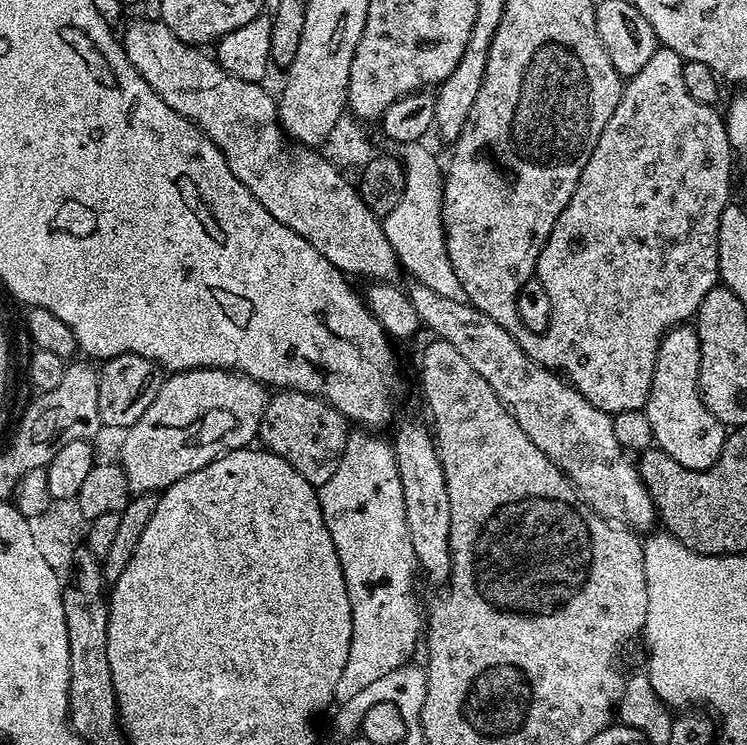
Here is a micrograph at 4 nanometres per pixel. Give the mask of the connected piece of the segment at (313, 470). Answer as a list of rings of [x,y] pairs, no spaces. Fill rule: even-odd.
[[[276,390],[264,407],[258,440],[267,451],[290,462],[306,482],[319,486],[333,477],[342,460],[350,431],[349,421],[330,402],[305,392]]]

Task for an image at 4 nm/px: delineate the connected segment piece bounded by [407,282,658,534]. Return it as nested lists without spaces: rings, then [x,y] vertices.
[[[416,282],[412,286],[407,293],[414,310],[418,310],[421,325],[429,328],[433,337],[455,346],[462,358],[490,382],[494,394],[508,407],[518,426],[526,430],[526,438],[563,470],[582,499],[613,524],[631,528],[637,534],[647,533],[651,524],[657,523],[656,507],[642,482],[639,467],[628,461],[629,453],[614,438],[612,417],[598,410],[598,406],[590,406],[567,379],[531,360],[526,349],[518,346],[494,318],[482,314],[473,304],[436,294],[425,284]]]

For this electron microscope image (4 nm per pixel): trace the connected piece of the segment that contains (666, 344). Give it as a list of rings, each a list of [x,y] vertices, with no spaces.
[[[681,326],[664,332],[658,346],[650,394],[642,411],[652,427],[655,447],[670,454],[674,462],[699,472],[718,462],[726,428],[706,410],[700,397],[700,343],[695,327]]]

